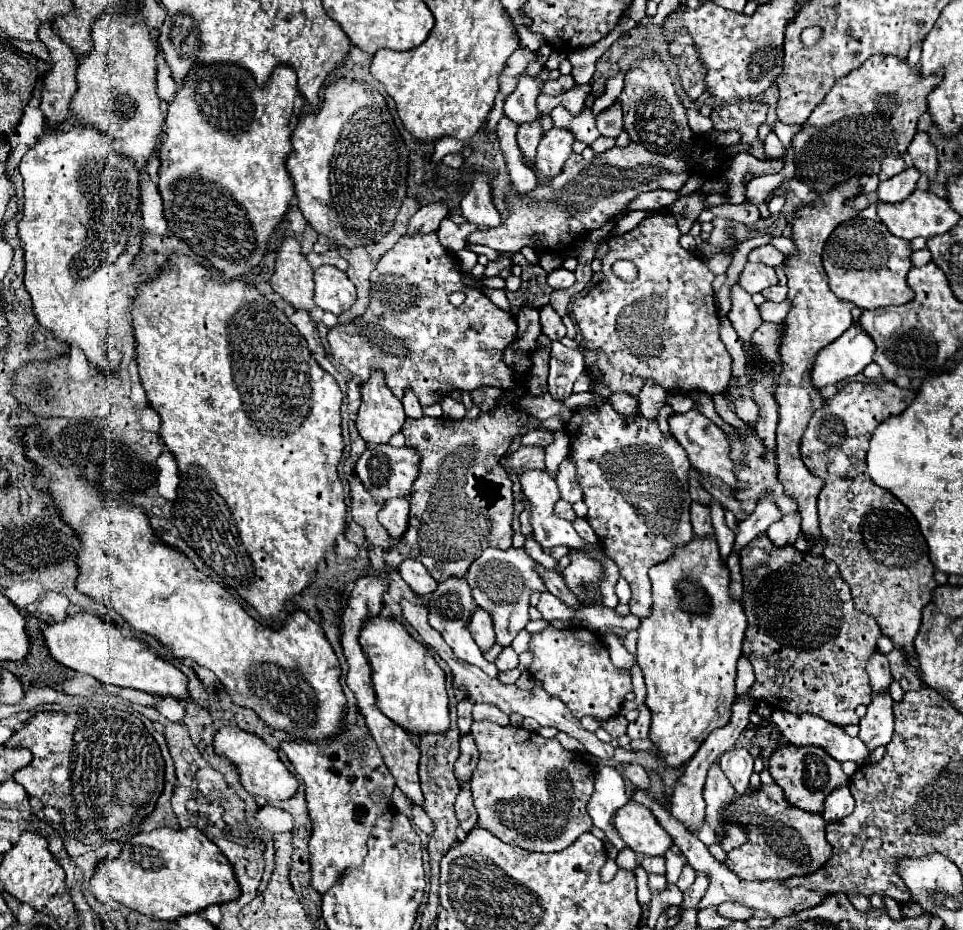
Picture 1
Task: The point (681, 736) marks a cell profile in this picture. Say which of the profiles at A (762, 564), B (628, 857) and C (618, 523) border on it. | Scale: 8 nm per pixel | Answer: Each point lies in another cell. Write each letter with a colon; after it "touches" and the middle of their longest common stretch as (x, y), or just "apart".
A: touches (745, 628)
B: apart
C: touches (656, 565)

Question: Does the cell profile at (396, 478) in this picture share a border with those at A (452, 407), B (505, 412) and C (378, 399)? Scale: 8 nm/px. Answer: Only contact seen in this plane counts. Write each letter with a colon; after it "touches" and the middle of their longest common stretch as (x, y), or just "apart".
A: apart
B: touches (418, 466)
C: touches (377, 444)

